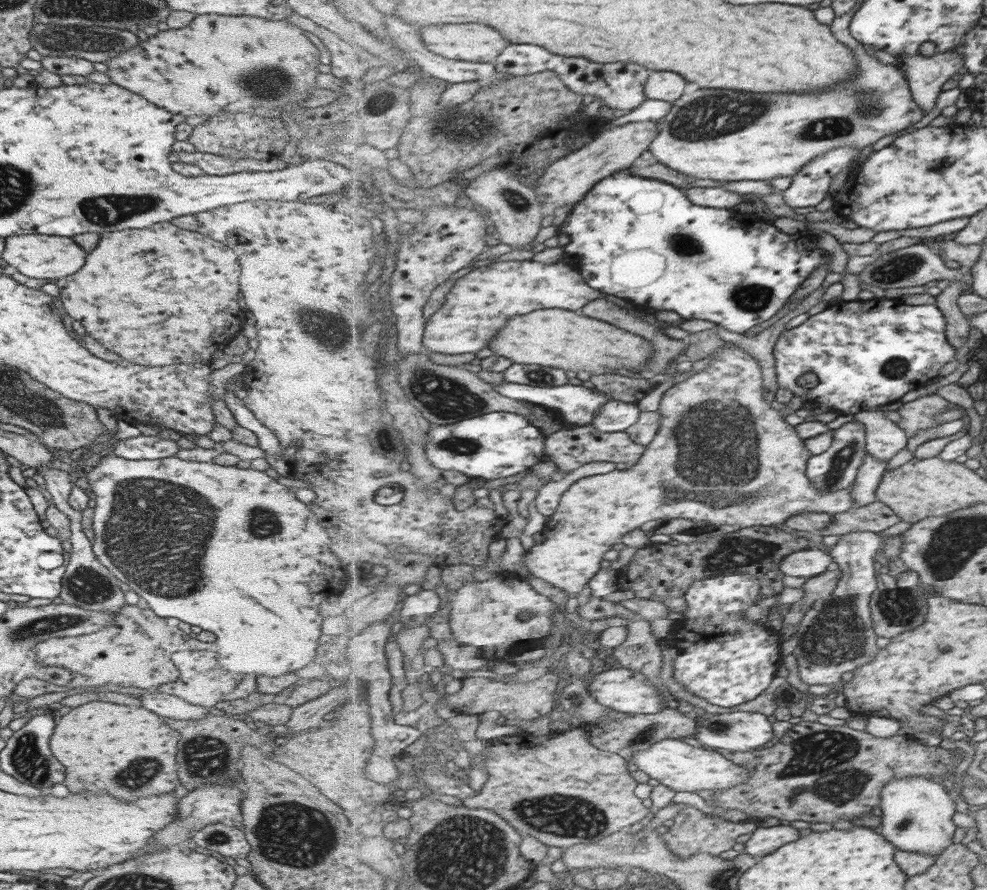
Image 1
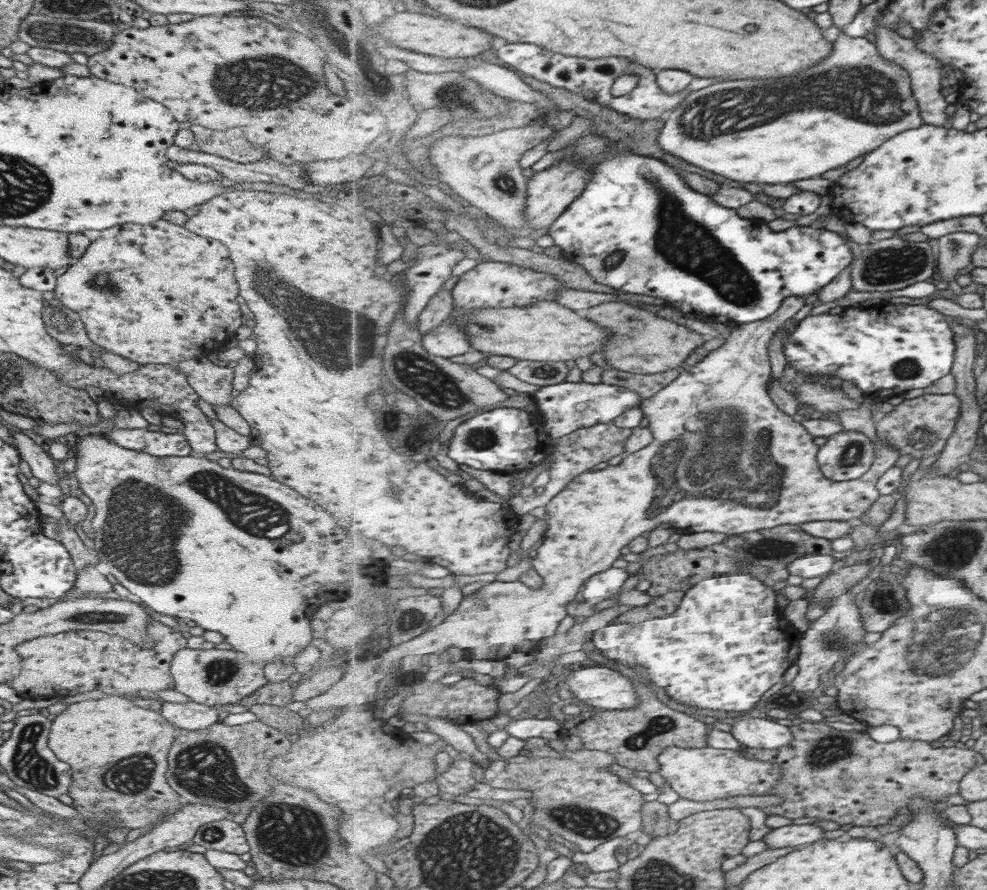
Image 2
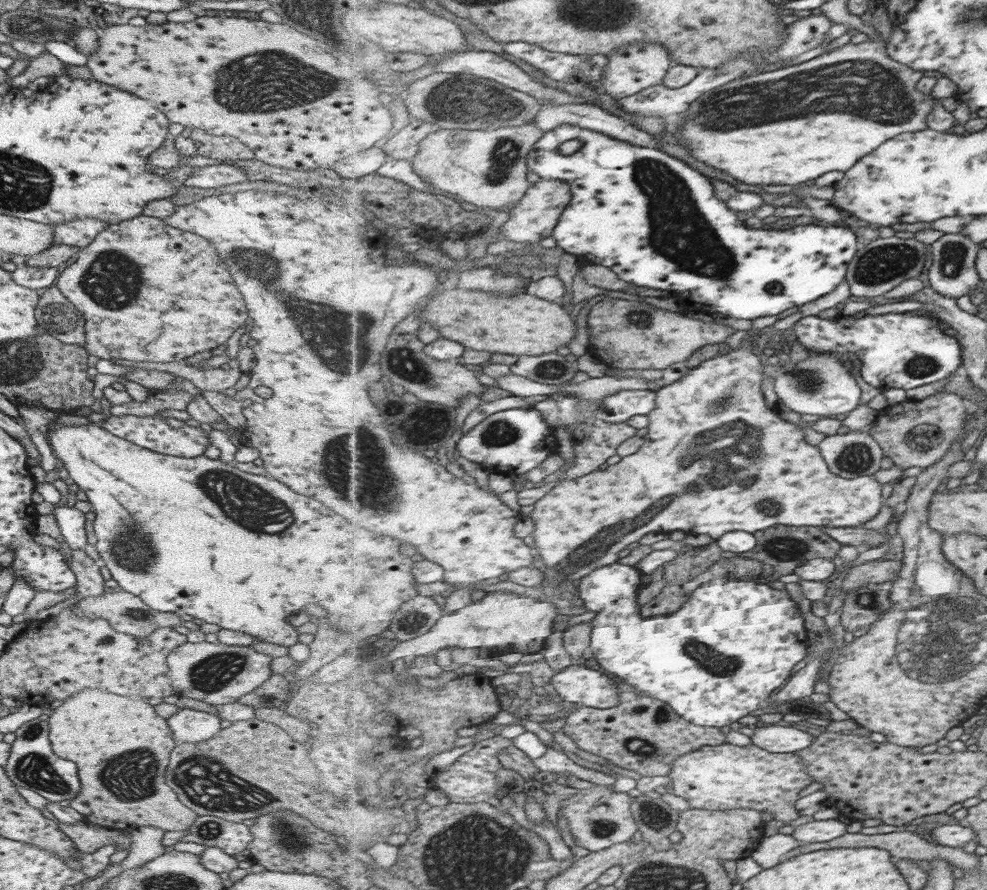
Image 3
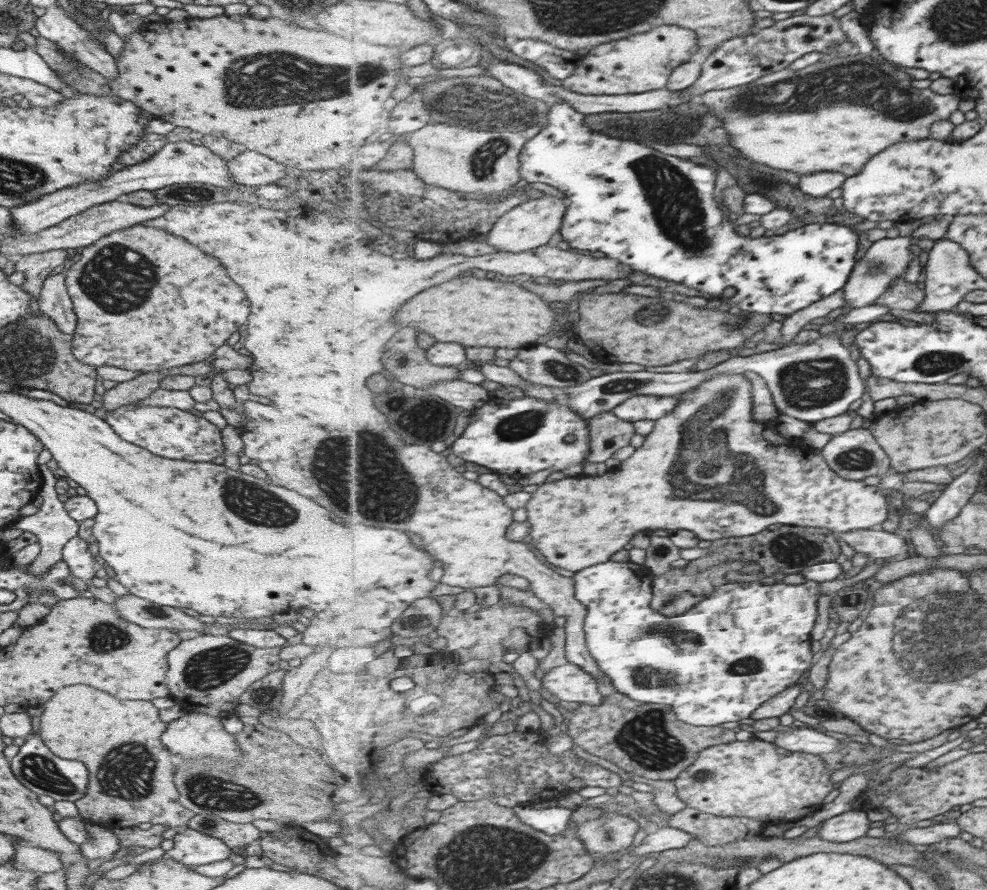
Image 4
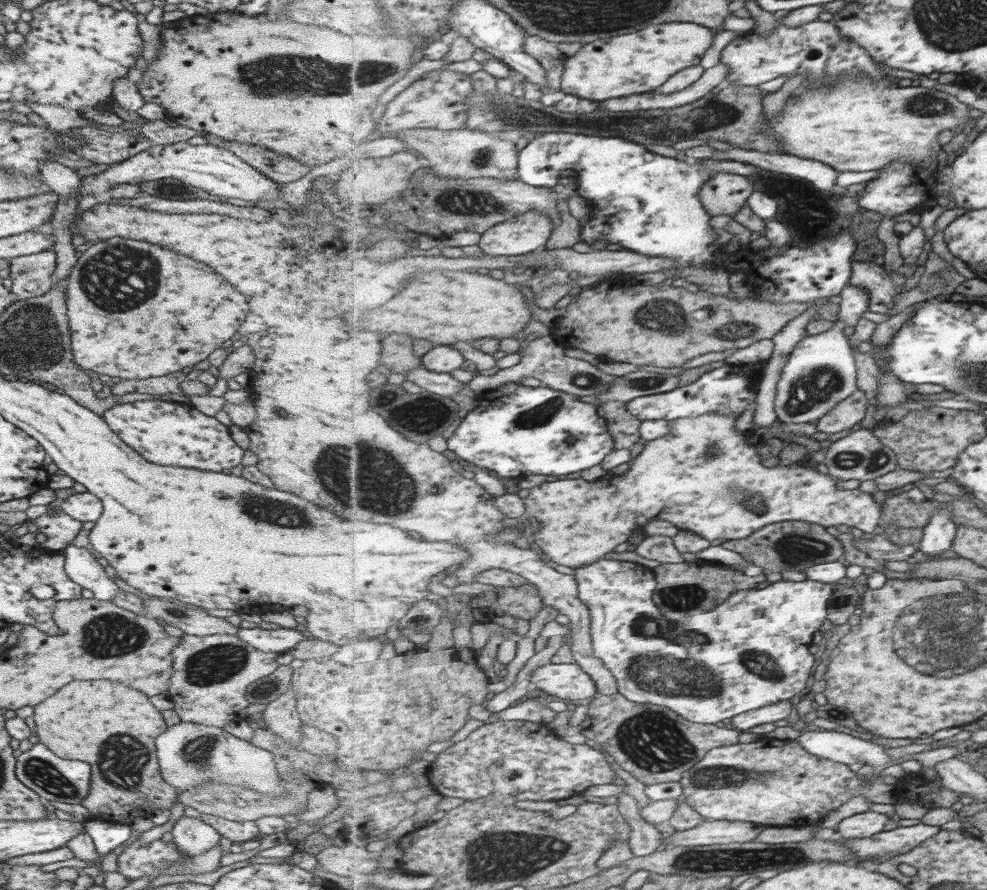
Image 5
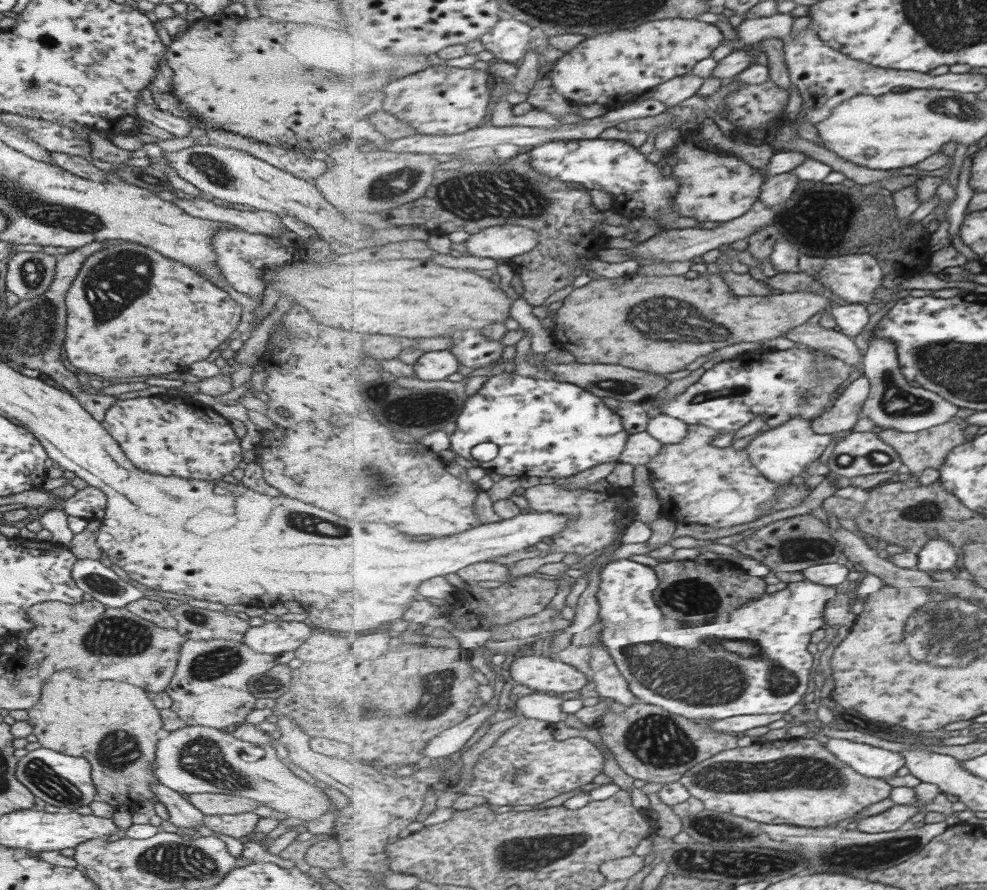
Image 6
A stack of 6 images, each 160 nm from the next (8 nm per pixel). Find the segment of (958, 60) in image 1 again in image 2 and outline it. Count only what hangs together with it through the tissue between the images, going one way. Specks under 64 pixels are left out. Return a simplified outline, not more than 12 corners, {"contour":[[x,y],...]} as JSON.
{"contour":[[879,26],[882,55],[910,72],[924,124],[943,126],[947,65]]}

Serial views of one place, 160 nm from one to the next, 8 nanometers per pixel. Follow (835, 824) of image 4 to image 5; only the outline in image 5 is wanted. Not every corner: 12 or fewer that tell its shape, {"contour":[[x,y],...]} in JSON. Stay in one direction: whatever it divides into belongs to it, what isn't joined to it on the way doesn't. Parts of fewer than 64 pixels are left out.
{"contour":[[868,810],[841,820],[846,839],[880,833],[889,815]]}

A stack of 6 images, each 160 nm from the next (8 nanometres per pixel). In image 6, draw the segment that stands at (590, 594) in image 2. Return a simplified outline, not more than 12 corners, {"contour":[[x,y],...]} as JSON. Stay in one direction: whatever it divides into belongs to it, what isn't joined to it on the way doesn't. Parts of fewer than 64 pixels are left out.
{"contour":[[653,567],[601,570],[600,642],[642,703],[705,722],[787,713],[834,586],[709,624]]}

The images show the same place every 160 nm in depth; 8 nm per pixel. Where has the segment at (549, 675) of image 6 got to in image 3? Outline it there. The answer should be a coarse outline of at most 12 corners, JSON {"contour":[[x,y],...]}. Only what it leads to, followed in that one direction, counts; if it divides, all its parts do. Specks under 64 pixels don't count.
{"contour":[[573,662],[551,678],[560,699],[621,704],[609,675]]}

